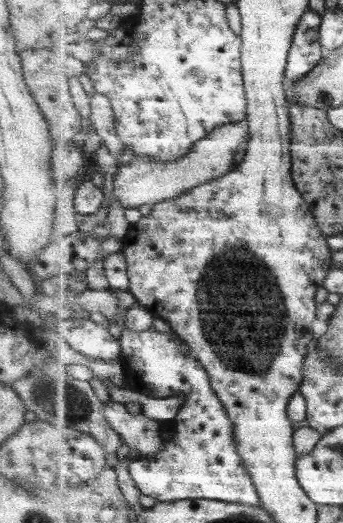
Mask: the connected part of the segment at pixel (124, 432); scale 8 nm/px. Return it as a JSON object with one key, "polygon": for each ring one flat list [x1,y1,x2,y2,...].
{"polygon":[[104,403,104,416,112,429,126,442,131,450,138,450,138,458,146,456,156,456,166,448,167,440,162,440,160,436,160,424,156,420,148,418,144,414,136,416,128,413,127,407,123,403]]}

